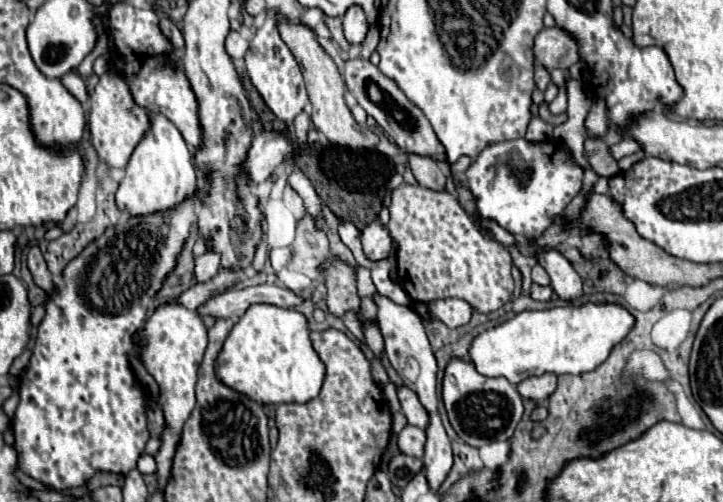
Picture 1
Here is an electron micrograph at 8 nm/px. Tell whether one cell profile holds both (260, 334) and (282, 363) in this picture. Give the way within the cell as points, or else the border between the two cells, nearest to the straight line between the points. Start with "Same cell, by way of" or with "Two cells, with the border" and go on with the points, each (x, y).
Same cell, by way of (278, 354)

